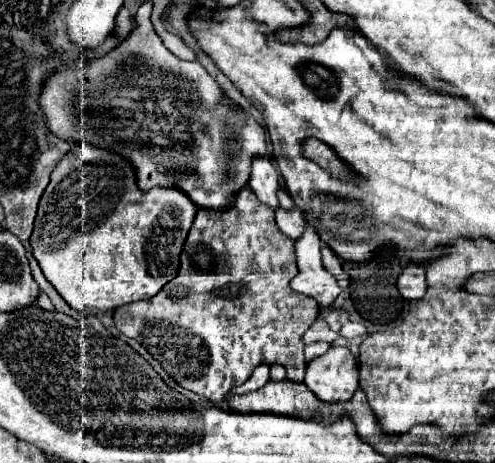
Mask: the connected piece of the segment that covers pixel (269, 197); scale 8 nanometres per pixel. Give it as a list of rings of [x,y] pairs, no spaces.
[[[253,156],[253,160],[251,160],[251,178],[249,178],[247,186],[269,208],[275,210],[279,206],[279,200],[277,200],[279,176],[277,176],[277,170],[273,168],[269,156]]]

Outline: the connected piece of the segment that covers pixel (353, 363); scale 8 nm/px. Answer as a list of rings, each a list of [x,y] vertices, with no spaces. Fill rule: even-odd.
[[[331,346],[323,356],[313,358],[307,364],[305,384],[315,392],[317,398],[325,402],[347,402],[359,388],[359,364],[347,346]]]

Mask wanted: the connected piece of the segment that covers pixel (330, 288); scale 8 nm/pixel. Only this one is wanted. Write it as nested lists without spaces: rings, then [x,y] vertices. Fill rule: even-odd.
[[[309,222],[305,224],[301,238],[295,240],[295,254],[299,274],[291,280],[291,288],[315,298],[319,306],[331,306],[341,294],[341,288],[321,262],[321,240]]]

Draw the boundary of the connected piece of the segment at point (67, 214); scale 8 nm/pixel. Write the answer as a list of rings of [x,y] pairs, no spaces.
[[[75,144],[57,162],[41,196],[31,248],[45,278],[71,308],[81,312],[81,306],[87,306],[107,312],[155,296],[177,274],[179,254],[195,214],[197,206],[181,188],[155,186],[153,190],[143,192],[137,186],[135,168],[121,154],[91,144]]]

